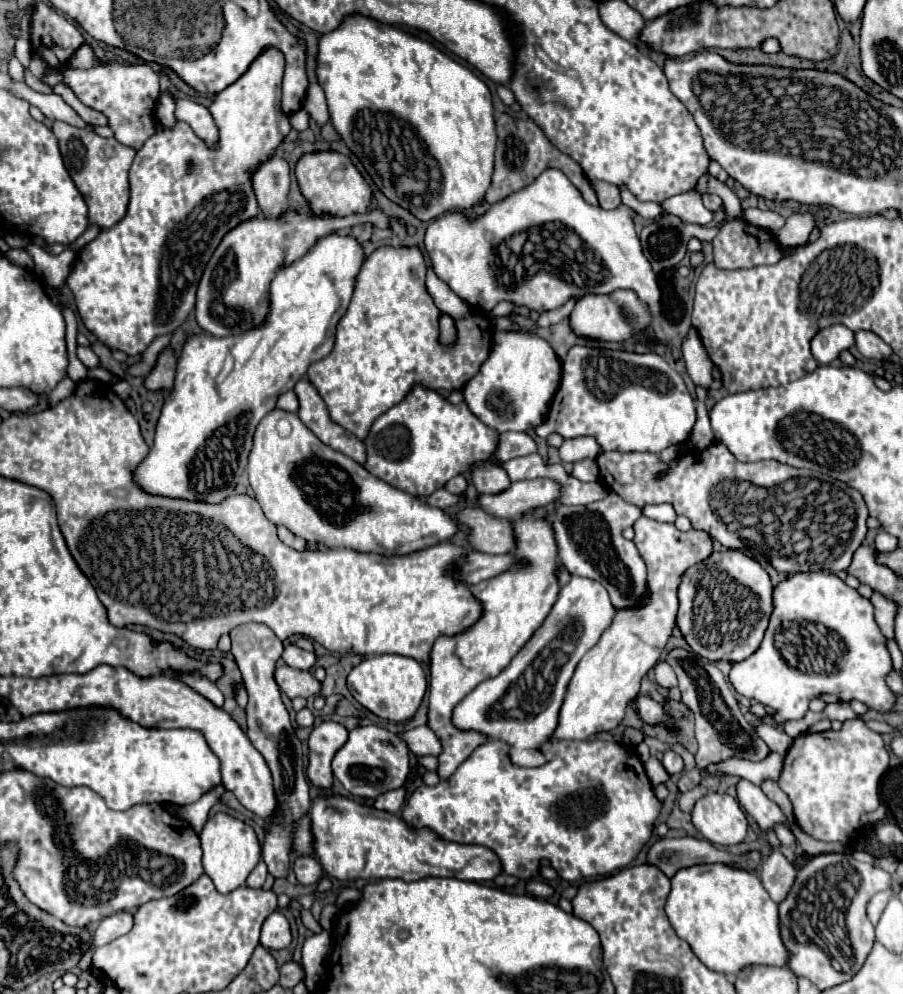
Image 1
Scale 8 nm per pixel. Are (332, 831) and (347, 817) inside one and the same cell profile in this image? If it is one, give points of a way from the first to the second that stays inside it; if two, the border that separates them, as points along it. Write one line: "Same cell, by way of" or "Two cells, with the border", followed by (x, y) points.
Same cell, by way of (341, 826)

